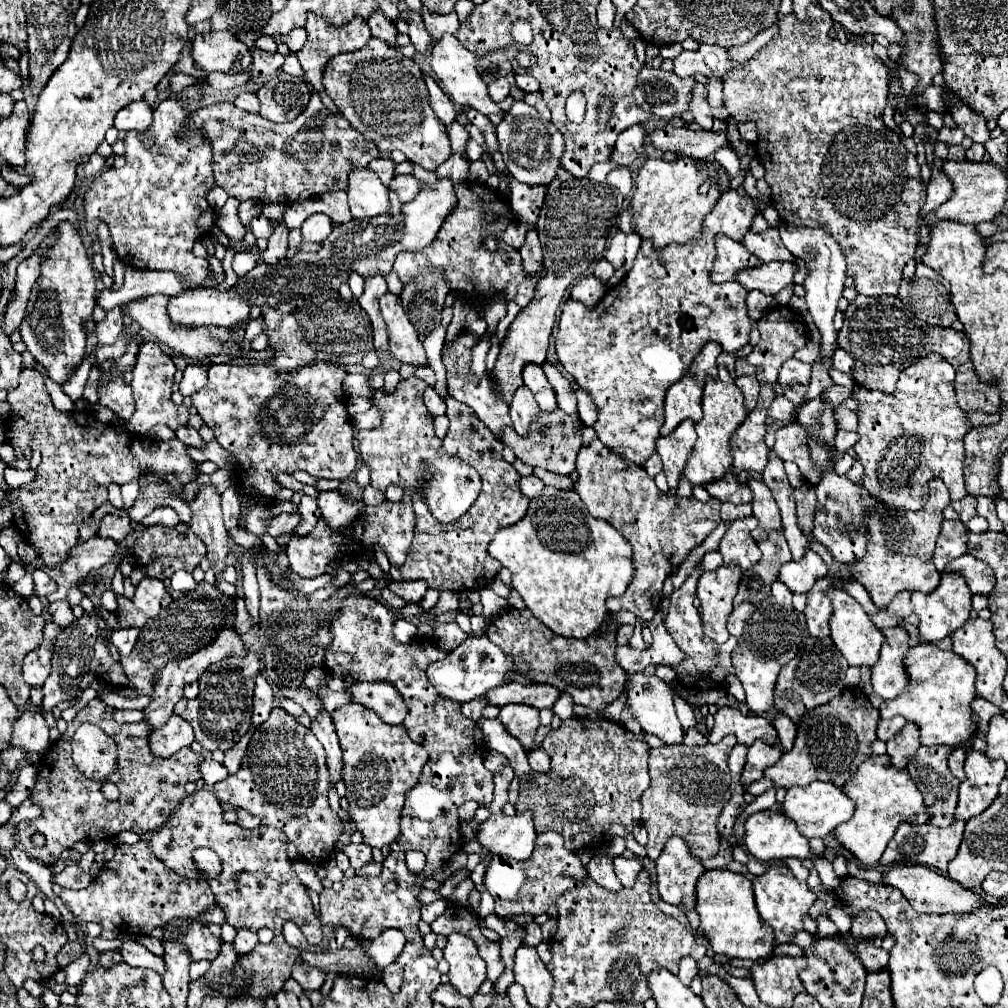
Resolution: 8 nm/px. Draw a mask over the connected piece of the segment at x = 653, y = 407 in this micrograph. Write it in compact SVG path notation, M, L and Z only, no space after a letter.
M730 190L728 194L720 196L716 206L712 208L712 214L704 218L702 234L696 242L666 246L664 250L660 250L660 254L656 254L656 250L648 246L648 242L642 242L632 270L622 278L618 286L610 288L594 308L580 306L578 302L572 302L572 298L564 302L556 334L558 362L574 378L574 382L578 382L592 396L598 408L594 430L604 446L608 446L612 454L620 456L626 466L644 466L646 460L654 454L660 426L664 424L664 394L686 374L690 362L700 354L702 346L714 340L720 342L722 350L736 352L748 342L752 328L744 304L746 290L738 282L714 284L710 280L710 270L716 258L716 234L726 234L734 240L742 240L750 230L756 214L758 208L754 206L752 198Z

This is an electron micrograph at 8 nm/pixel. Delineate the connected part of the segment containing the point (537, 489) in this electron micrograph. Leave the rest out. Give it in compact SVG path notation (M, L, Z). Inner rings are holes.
M526 476L526 478L520 480L520 490L522 490L530 500L536 498L536 496L540 496L540 494L542 494L542 488L544 488L544 482L542 482L540 478L536 478L536 476Z

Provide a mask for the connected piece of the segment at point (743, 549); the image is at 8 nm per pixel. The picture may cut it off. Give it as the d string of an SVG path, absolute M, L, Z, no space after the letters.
M746 518L734 520L720 540L720 554L724 556L726 566L738 566L748 570L760 560L760 550L756 540L752 538L752 526Z

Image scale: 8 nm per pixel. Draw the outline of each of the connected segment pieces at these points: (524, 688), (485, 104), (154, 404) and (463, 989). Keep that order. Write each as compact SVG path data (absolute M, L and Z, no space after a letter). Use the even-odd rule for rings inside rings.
M510 682L504 684L496 690L492 690L490 704L494 706L504 706L504 704L526 704L534 706L538 710L542 708L552 708L556 700L560 698L560 690L556 686L548 684L520 684L520 682Z
M444 34L438 42L432 44L432 60L430 60L430 66L432 66L432 72L436 74L440 86L444 88L444 92L460 106L464 104L470 104L472 108L480 110L482 114L486 116L492 116L492 114L500 114L500 108L494 104L494 100L488 96L488 86L486 82L482 80L482 76L478 74L478 70L474 68L476 64L476 56L466 50L464 46L460 46L460 42L456 42L456 38L452 34Z
M144 342L138 352L138 360L134 366L134 380L132 380L132 392L136 400L136 412L134 418L126 422L126 430L134 436L148 436L148 430L154 424L166 424L172 430L178 430L180 426L186 426L190 412L184 412L184 408L178 408L172 398L172 384L174 384L174 372L176 366L168 354L160 350L156 342Z
M450 934L444 948L444 960L450 964L448 978L456 990L462 996L474 996L486 980L486 970L472 938L464 934Z

